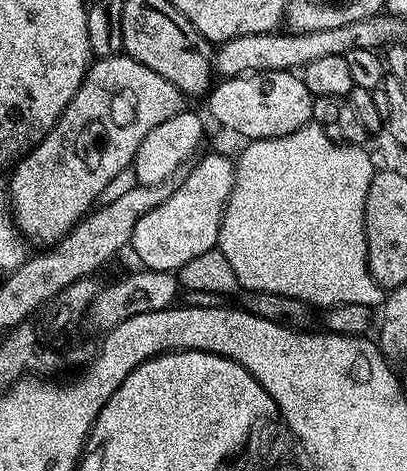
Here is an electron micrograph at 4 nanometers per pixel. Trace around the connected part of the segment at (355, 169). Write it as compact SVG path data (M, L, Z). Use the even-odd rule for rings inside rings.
M314 123L302 126L298 131L290 135L282 135L274 139L262 139L261 141L248 141L245 149L241 151L240 158L235 158L236 174L234 175L234 187L230 191L230 199L224 208L224 218L220 224L219 251L226 255L227 262L237 275L237 283L241 290L247 292L273 292L276 295L293 296L294 299L305 301L311 307L327 307L329 305L341 305L342 303L362 303L373 307L383 306L386 296L385 286L378 284L372 277L368 266L368 248L366 247L366 235L364 234L364 204L366 203L366 191L370 191L370 179L374 168L372 166L372 153L367 148L358 145L340 145L332 141Z

